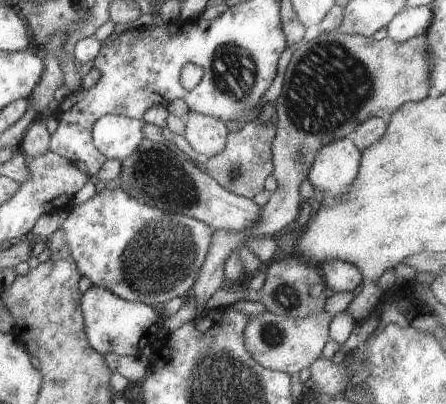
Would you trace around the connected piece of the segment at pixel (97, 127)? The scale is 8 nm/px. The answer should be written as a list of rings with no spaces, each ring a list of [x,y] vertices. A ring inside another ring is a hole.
[[[107,115],[94,125],[94,142],[108,159],[125,160],[147,139],[143,130],[145,123],[143,119]]]

